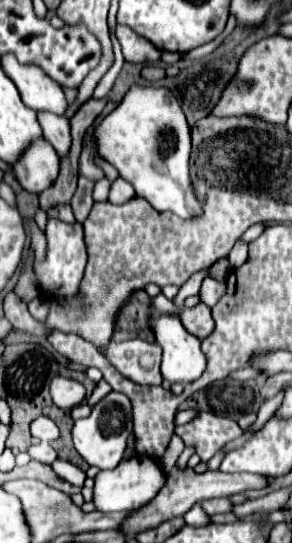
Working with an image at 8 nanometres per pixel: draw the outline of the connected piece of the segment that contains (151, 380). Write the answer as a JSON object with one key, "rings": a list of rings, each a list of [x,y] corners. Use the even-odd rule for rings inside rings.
{"rings":[[[128,340],[128,342],[112,342],[104,348],[106,360],[126,378],[130,378],[136,384],[142,386],[160,386],[162,376],[160,376],[160,346],[150,344],[146,340]],[[150,352],[150,362],[152,368],[150,372],[140,366],[140,356]]]}

